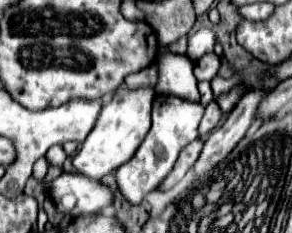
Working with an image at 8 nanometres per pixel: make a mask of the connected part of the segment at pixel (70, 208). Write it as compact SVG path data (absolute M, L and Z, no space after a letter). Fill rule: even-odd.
M62 173L48 185L56 209L64 215L92 215L114 205L114 193L108 185L92 181L78 173Z

